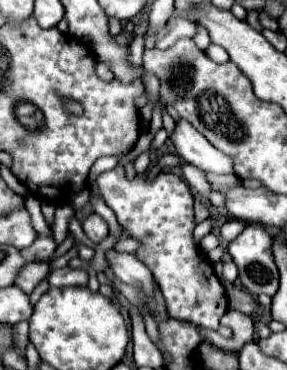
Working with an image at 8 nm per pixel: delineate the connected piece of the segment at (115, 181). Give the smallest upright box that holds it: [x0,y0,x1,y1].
[96,165,228,329]

